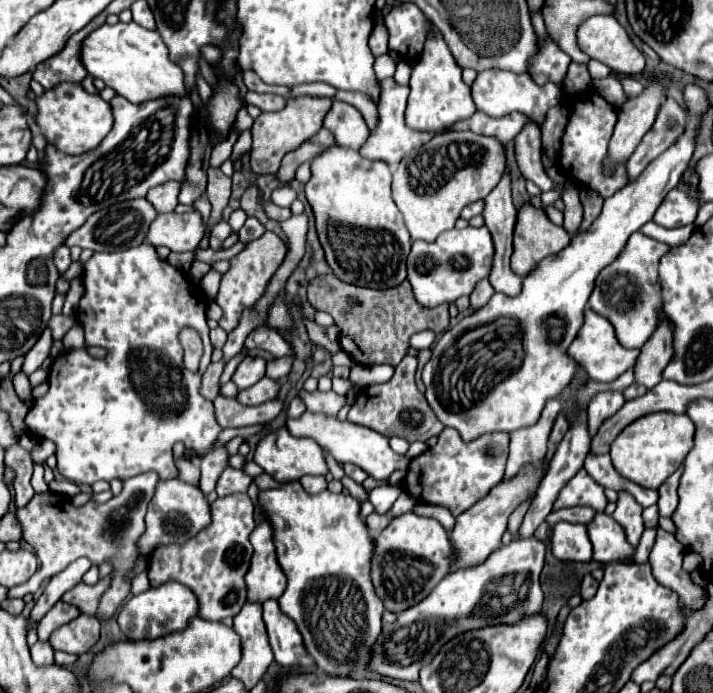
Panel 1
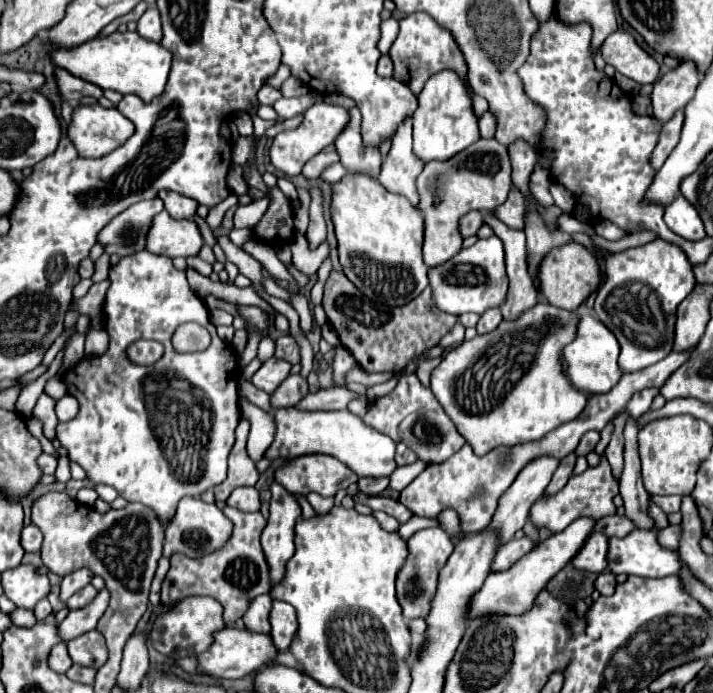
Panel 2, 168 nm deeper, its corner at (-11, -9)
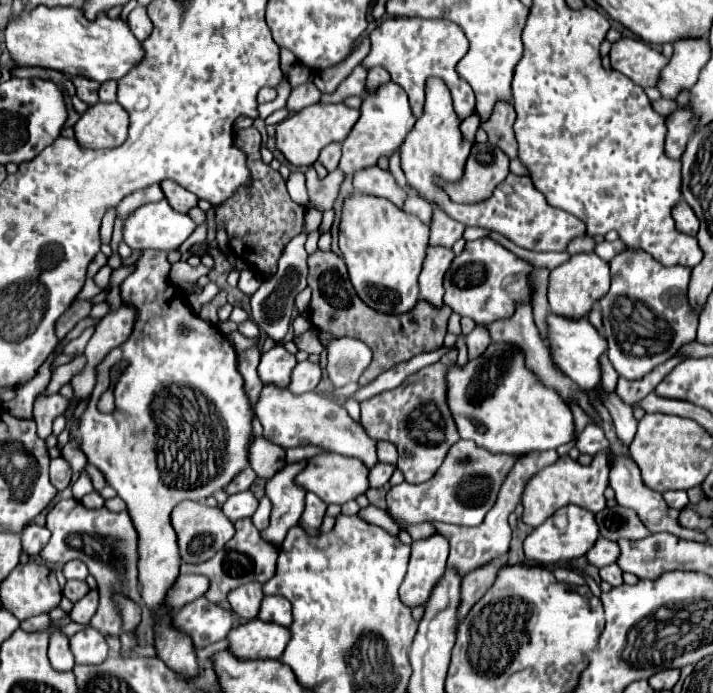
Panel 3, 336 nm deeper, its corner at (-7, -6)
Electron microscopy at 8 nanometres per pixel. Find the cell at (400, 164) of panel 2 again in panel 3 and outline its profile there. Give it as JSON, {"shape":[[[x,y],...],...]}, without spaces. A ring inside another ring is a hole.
{"shape":[[[409,196],[407,202],[405,202],[405,208],[403,208],[407,214],[413,214],[415,218],[423,220],[423,224],[431,224],[431,206],[429,202],[421,200],[419,196]]]}

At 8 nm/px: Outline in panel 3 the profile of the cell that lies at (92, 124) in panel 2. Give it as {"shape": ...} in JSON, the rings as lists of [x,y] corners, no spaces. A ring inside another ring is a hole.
{"shape":[[[97,102],[75,124],[75,138],[83,148],[115,148],[127,140],[129,114],[119,102]]]}

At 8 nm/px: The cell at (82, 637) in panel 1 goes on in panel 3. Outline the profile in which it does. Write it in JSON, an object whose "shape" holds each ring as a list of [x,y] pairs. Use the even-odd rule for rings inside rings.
{"shape":[[[83,628],[73,634],[71,650],[77,664],[99,664],[107,658],[107,642],[95,628]]]}

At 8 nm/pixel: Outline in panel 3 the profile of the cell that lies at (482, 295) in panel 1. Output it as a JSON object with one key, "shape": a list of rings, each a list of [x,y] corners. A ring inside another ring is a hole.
{"shape":[[[477,326],[465,338],[465,342],[467,342],[467,350],[469,350],[469,360],[473,360],[475,356],[481,356],[487,350],[487,346],[491,344],[491,338],[489,338],[489,332],[485,326]]]}

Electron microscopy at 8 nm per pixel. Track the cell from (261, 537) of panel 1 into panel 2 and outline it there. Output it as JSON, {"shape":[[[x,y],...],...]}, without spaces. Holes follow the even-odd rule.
{"shape":[[[279,483],[271,485],[271,515],[261,535],[261,547],[269,565],[271,585],[279,585],[285,575],[285,565],[293,555],[293,531],[295,521],[301,515],[301,507],[291,493]]]}

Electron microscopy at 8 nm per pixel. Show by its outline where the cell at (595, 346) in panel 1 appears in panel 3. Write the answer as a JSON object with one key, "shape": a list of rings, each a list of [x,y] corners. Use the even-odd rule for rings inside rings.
{"shape":[[[557,314],[547,316],[547,342],[549,342],[549,352],[553,364],[567,374],[581,390],[591,390],[599,384],[601,380],[601,370],[599,370],[599,356],[607,350],[607,340],[589,324],[587,318],[581,320],[569,320]]]}

